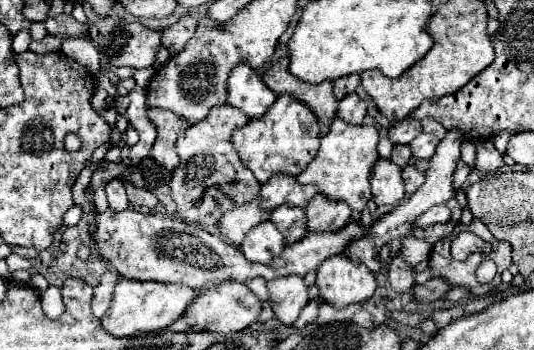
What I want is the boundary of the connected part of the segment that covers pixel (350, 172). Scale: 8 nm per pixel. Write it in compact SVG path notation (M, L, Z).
M339 117L333 119L329 133L321 139L319 153L315 159L303 169L295 179L301 185L315 185L319 193L323 193L331 201L345 201L353 211L363 211L371 199L369 175L371 167L379 159L377 155L379 133L375 127L367 125L349 125Z

